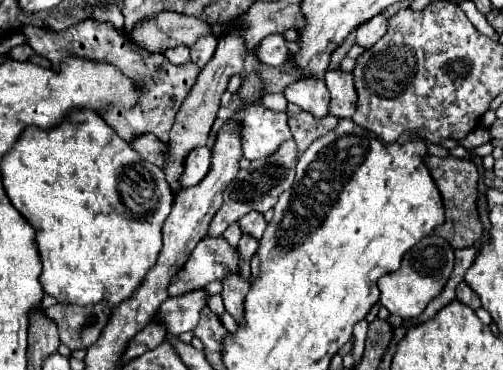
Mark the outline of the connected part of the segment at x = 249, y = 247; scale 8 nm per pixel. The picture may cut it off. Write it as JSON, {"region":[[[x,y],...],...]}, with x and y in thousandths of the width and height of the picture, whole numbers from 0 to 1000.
{"region":[[[481,638],[473,654],[473,676],[477,676],[477,697],[481,697],[481,746],[493,751],[497,746],[497,697],[501,686],[513,676],[513,649],[505,649],[501,638]]]}

